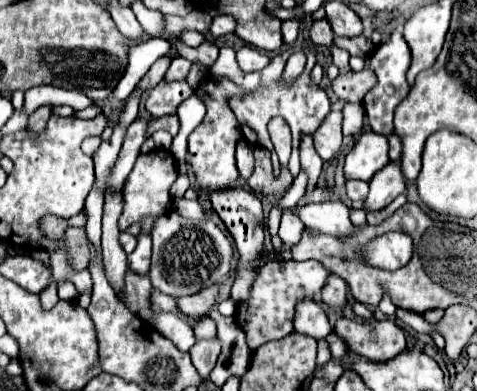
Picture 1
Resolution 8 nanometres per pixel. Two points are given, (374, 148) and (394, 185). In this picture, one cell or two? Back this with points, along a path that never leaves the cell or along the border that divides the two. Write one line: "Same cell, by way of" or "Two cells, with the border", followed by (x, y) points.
Two cells, with the border (369, 182), (380, 169), (383, 169), (391, 162)

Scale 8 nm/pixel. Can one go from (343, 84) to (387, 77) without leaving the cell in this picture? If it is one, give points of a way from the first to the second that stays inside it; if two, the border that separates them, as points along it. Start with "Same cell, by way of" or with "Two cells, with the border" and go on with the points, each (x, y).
Two cells, with the border (363, 102), (364, 95), (374, 87), (377, 81), (376, 74), (366, 66)

